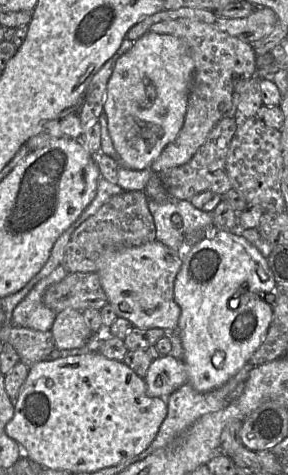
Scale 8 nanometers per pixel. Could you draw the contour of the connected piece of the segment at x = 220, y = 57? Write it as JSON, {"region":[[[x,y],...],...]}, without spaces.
{"region":[[[178,18],[161,21],[152,25],[149,31],[182,39],[194,61],[194,77],[184,125],[177,138],[163,150],[149,168],[153,173],[158,174],[163,170],[187,163],[220,120],[238,117],[237,106],[240,92],[247,81],[257,75],[257,55],[252,44],[191,19]]]}

